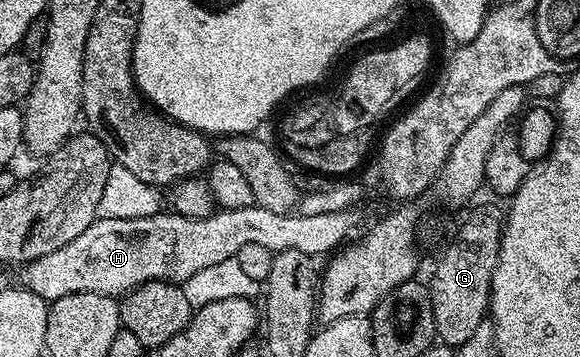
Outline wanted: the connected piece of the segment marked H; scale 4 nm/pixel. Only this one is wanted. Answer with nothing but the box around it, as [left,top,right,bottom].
[21,204,358,302]

